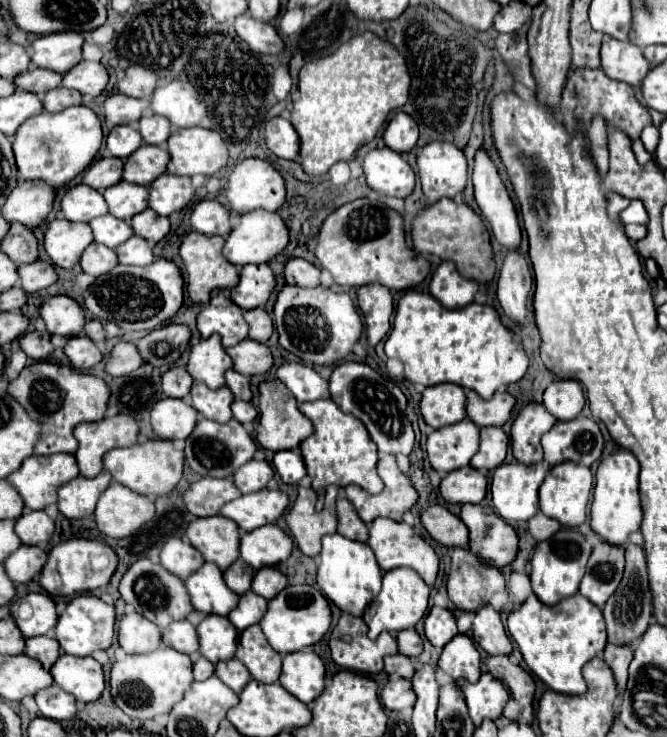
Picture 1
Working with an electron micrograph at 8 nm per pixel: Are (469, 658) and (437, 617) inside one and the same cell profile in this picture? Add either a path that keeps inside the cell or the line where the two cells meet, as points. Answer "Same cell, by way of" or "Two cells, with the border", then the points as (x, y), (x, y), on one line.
Two cells, with the border (440, 651), (444, 649), (444, 646), (456, 634), (459, 634)

